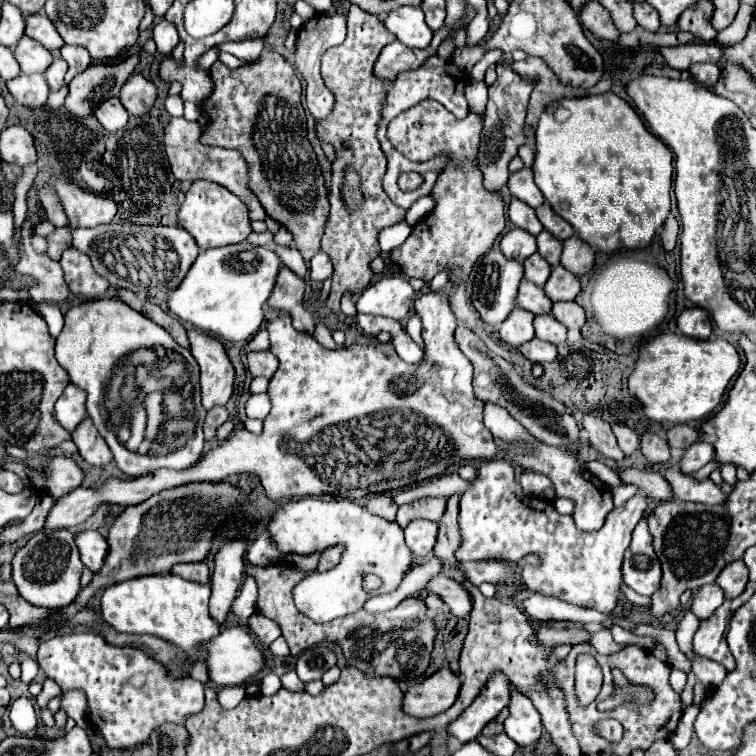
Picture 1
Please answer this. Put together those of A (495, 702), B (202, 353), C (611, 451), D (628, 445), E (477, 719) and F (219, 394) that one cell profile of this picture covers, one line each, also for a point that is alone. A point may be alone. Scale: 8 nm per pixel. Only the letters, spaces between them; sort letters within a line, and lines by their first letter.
A E
B F
C
D

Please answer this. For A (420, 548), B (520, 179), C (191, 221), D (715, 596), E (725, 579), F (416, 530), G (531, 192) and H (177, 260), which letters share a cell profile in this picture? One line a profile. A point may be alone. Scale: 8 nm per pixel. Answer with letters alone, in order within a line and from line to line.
A F
B G
C
D
E
H

